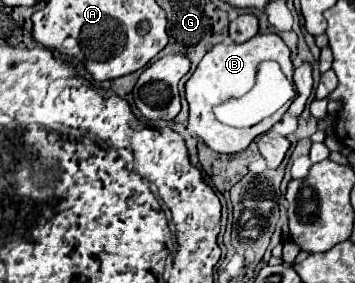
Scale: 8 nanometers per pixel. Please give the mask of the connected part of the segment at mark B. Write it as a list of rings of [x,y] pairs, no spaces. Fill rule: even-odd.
[[[270,33],[270,35],[256,35],[252,37],[250,41],[244,41],[244,43],[220,43],[220,45],[214,45],[206,55],[204,59],[200,61],[200,65],[196,67],[196,71],[192,73],[192,77],[188,79],[186,83],[186,99],[188,99],[188,105],[190,105],[190,117],[188,117],[188,125],[192,127],[192,131],[204,139],[204,143],[214,149],[216,153],[240,153],[244,151],[258,135],[266,133],[274,123],[278,123],[282,119],[282,115],[286,113],[288,105],[284,105],[276,115],[268,117],[264,121],[264,127],[262,125],[252,125],[252,127],[246,127],[246,129],[238,129],[238,127],[228,127],[220,121],[216,121],[216,117],[212,115],[212,107],[222,103],[224,99],[230,99],[230,97],[240,97],[244,95],[252,85],[254,85],[254,75],[256,75],[256,65],[266,61],[266,59],[272,59],[276,61],[284,75],[288,79],[292,79],[292,61],[290,61],[290,49],[286,47],[286,43]]]

